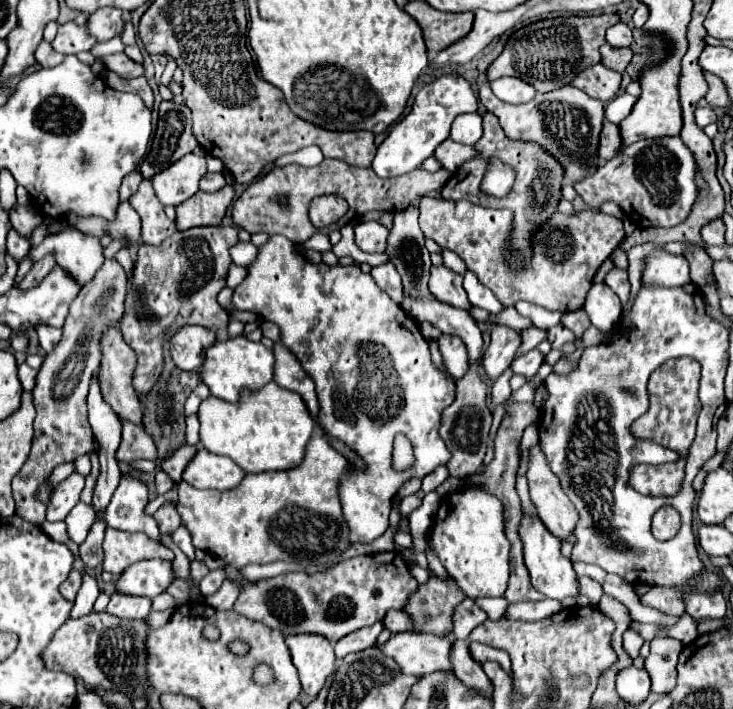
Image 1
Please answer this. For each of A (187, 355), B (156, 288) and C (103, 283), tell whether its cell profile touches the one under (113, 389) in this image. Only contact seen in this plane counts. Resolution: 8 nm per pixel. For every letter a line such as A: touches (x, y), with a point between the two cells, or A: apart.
A: apart
B: touches (134, 366)
C: touches (100, 346)

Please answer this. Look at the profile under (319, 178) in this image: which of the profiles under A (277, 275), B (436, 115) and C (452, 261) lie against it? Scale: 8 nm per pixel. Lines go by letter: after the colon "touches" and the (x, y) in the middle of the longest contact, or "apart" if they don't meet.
A: touches (284, 236)
B: touches (393, 176)
C: apart

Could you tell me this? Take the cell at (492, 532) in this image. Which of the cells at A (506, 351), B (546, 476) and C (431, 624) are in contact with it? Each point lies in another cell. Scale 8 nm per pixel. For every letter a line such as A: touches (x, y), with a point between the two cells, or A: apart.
A: apart
B: apart
C: touches (458, 586)

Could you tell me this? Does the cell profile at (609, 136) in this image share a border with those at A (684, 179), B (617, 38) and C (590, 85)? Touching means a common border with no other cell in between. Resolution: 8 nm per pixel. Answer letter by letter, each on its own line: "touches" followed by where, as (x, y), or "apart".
A: touches (609, 159)
B: apart
C: apart

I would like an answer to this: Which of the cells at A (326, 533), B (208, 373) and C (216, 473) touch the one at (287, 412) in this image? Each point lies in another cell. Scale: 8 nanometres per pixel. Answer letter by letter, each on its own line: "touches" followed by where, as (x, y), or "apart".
A: touches (294, 466)
B: touches (240, 393)
C: touches (225, 456)

